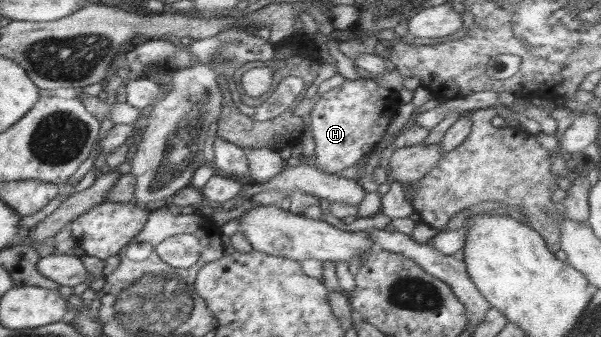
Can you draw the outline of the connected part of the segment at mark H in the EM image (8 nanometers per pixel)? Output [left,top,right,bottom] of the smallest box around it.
[310,76,389,174]

